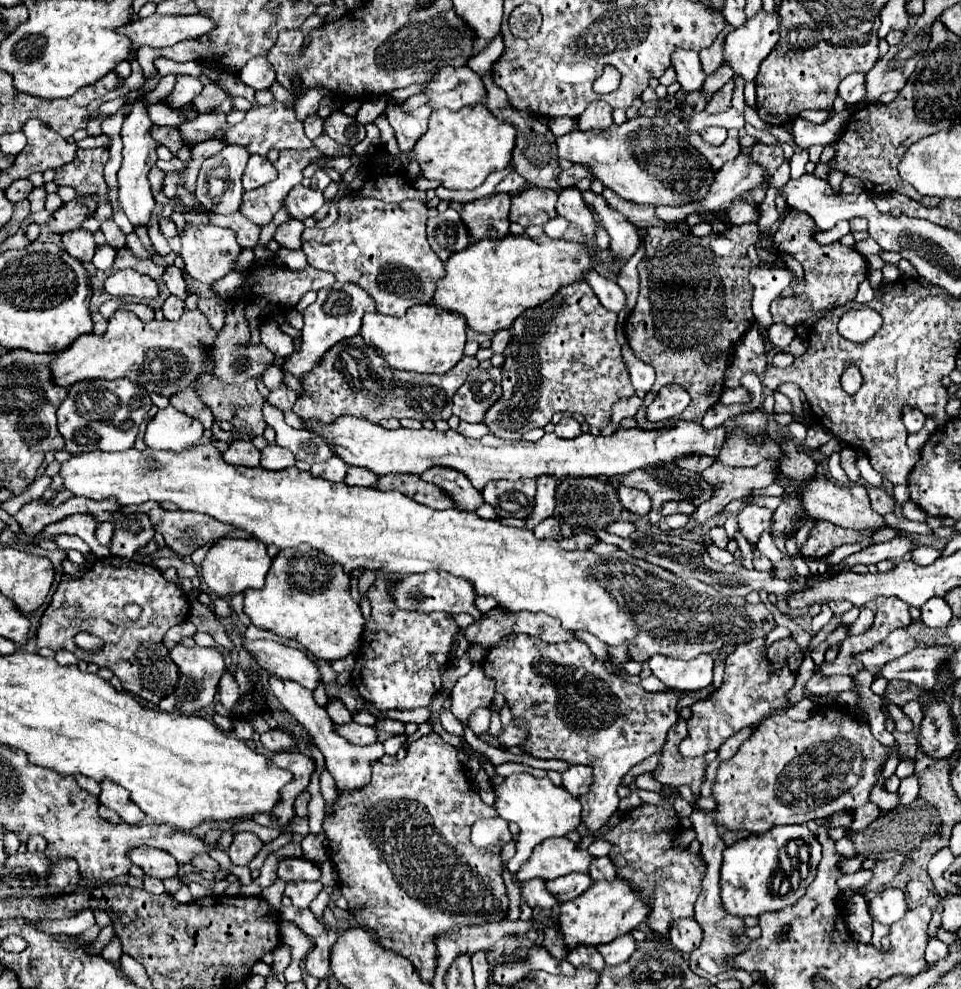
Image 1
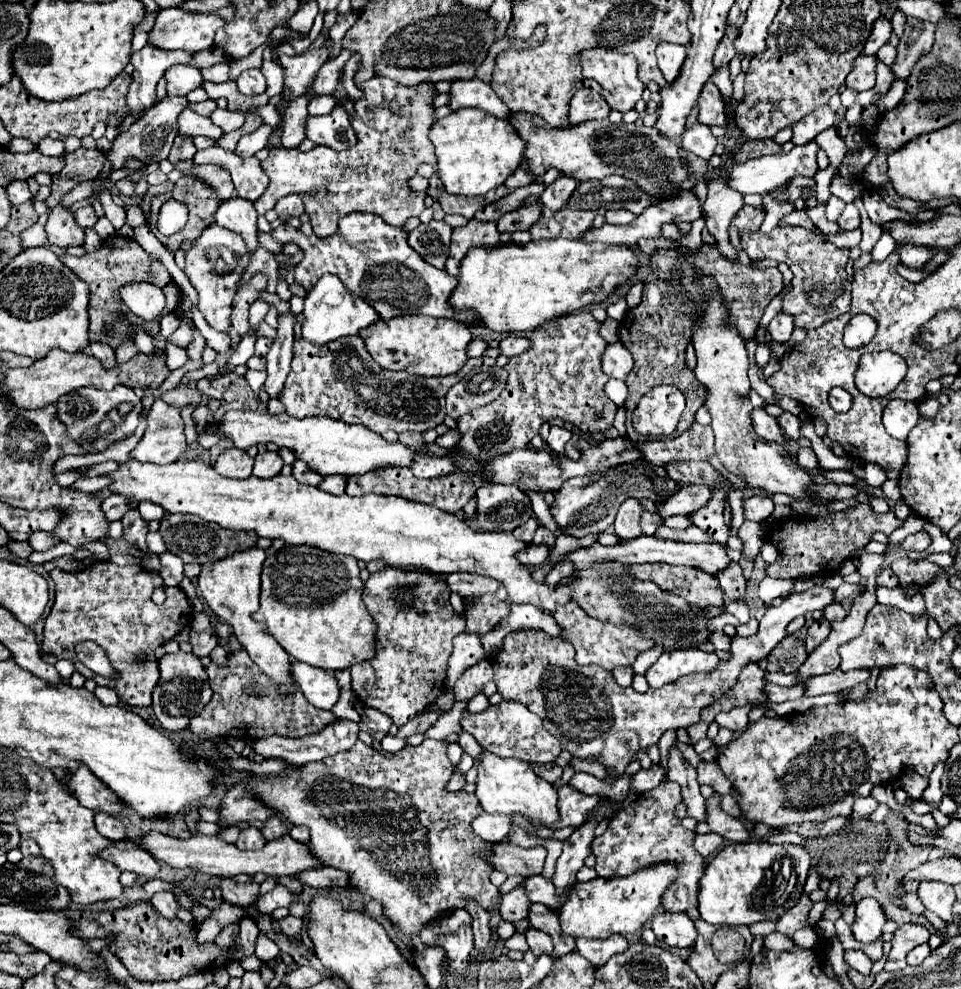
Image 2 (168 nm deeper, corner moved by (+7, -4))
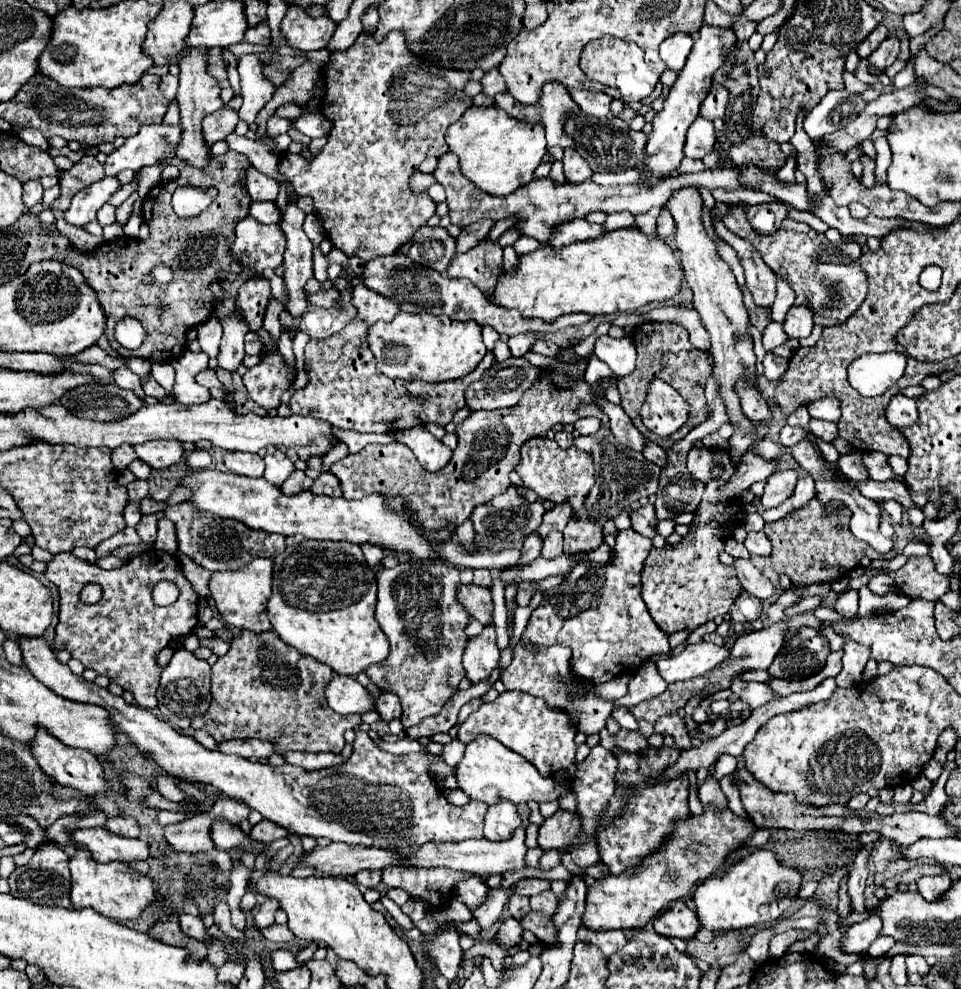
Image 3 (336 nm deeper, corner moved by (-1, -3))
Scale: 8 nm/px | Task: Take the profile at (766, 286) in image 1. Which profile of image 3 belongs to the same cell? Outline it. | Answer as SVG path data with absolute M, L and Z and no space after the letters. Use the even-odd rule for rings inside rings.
M767 353L767 357L763 359L763 369L765 369L765 377L769 381L779 381L783 371L787 367L787 359L779 357L779 355L773 355L773 353Z

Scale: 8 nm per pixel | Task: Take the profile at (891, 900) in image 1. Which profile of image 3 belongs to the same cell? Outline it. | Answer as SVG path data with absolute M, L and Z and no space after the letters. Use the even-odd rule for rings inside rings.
M877 915L867 917L865 921L853 923L845 937L841 939L841 949L845 953L865 953L869 945L879 937L881 933L881 919Z

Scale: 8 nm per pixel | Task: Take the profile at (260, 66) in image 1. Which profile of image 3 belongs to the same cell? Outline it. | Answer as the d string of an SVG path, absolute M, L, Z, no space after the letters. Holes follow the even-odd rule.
M243 55L237 69L241 75L241 97L243 97L239 117L245 119L247 123L253 123L263 105L273 97L275 85L267 81L263 67L255 55Z

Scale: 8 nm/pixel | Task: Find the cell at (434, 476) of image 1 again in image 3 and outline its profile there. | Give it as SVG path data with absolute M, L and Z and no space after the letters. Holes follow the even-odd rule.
M413 427L407 431L399 431L395 433L395 439L407 445L415 453L423 469L433 471L433 473L443 469L453 457L453 451L445 447L439 439L435 439L425 427Z

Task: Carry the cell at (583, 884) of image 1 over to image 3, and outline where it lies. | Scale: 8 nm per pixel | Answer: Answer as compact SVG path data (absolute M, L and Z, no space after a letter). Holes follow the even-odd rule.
M523 879L517 883L517 893L527 895L527 897L533 897L547 889L551 889L551 881L547 881L547 879Z

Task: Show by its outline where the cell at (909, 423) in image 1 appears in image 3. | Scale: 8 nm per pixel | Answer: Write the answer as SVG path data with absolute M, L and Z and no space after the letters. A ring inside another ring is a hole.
M899 393L887 405L887 421L897 429L907 429L915 425L917 419L919 419L919 411L915 399L909 399Z

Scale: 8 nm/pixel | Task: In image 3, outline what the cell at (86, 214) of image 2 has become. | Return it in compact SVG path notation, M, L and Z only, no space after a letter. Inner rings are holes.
M103 205L99 211L97 211L97 223L101 227L105 225L111 225L115 221L115 207L113 205Z

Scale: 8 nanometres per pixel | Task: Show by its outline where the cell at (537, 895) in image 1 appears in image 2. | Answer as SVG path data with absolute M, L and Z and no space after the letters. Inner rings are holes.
M523 884L517 886L515 890L511 890L509 894L505 894L501 898L501 904L499 904L499 912L501 912L501 918L505 922L515 922L515 920L523 920L527 918L527 910L529 910L529 898L525 896L525 890L523 890Z

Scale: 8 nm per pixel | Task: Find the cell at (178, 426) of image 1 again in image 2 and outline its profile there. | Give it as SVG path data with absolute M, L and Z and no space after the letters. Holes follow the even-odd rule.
M155 400L149 412L149 420L159 420L159 428L149 426L145 436L139 440L139 444L131 450L129 456L133 460L153 462L153 464L177 462L187 448L181 408L171 406L163 400Z

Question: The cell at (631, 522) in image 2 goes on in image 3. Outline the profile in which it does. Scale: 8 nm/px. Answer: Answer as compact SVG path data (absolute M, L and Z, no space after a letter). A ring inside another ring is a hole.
M635 531L619 533L617 543L615 543L615 557L607 565L577 565L575 569L571 569L569 577L565 577L561 585L547 591L547 595L543 597L543 603L531 613L529 625L523 633L523 641L533 641L539 645L555 645L555 643L569 645L573 649L571 669L575 677L593 679L595 683L611 681L613 677L621 673L641 667L653 655L667 653L671 649L669 635L657 627L657 623L649 615L647 605L641 599L639 573L651 549L653 549L651 539Z

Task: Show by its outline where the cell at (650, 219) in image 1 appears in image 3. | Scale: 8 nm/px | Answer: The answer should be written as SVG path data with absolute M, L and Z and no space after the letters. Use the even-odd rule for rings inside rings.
M611 213L607 217L607 221L603 223L603 227L607 231L615 231L615 229L623 229L623 227L631 227L635 223L635 217L631 213Z

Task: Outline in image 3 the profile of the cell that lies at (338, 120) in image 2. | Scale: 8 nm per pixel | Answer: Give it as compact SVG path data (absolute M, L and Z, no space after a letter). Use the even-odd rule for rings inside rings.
M307 113L301 115L293 121L295 129L299 129L303 135L307 137L327 137L329 129L331 129L331 121L327 117L323 117L323 113Z

